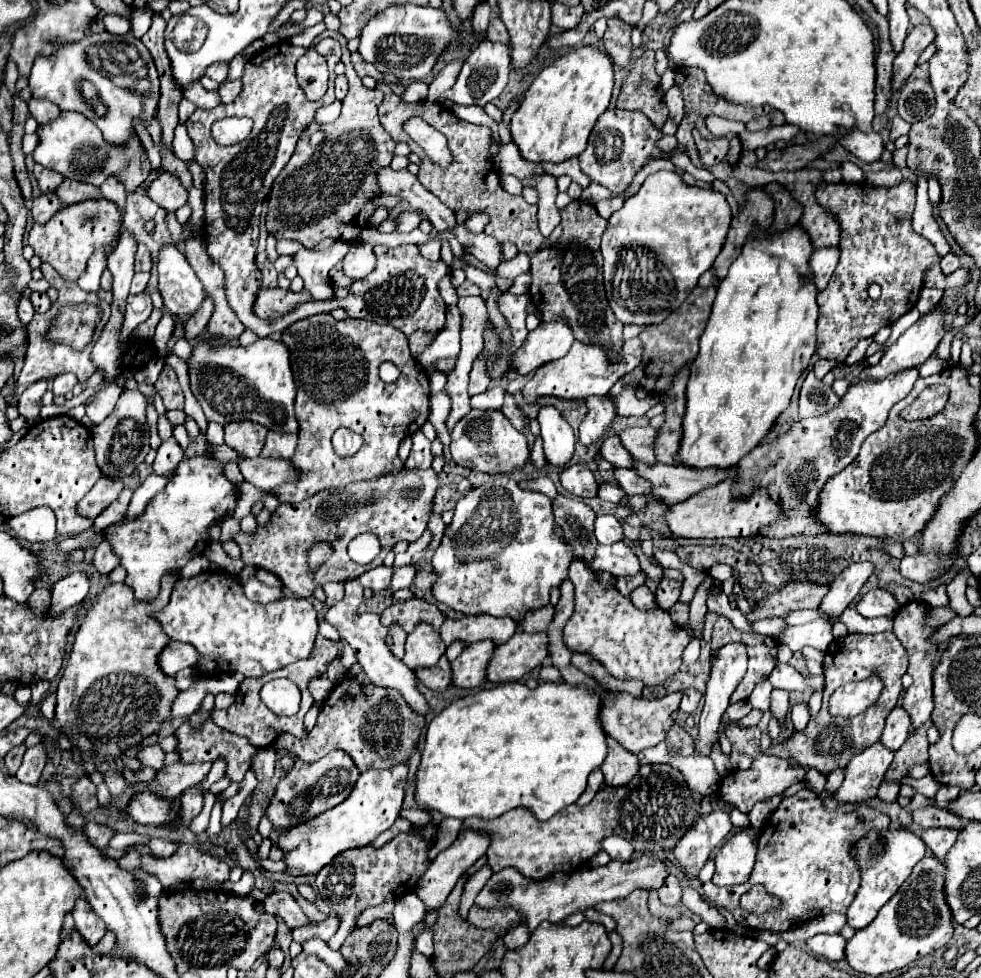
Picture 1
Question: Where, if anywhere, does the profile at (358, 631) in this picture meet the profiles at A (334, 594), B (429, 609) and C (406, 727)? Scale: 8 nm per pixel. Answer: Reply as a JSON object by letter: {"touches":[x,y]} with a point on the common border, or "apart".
{"A":{"touches":[341,598]},"B":{"touches":[382,623]},"C":{"touches":[389,688]}}

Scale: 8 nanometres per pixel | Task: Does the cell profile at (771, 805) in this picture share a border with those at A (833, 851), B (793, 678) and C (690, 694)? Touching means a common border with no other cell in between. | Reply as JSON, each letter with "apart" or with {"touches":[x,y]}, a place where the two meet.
{"A":{"touches":[771,814]},"B":"apart","C":"apart"}

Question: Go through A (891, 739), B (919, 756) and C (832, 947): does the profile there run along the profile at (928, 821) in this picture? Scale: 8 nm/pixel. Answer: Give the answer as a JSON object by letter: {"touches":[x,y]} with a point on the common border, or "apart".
{"A":"apart","B":"apart","C":"apart"}

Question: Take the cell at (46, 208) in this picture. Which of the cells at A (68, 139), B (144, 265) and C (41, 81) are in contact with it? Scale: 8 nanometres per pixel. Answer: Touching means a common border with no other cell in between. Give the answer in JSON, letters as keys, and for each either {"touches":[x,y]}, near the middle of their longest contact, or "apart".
{"A":"apart","B":"apart","C":"apart"}

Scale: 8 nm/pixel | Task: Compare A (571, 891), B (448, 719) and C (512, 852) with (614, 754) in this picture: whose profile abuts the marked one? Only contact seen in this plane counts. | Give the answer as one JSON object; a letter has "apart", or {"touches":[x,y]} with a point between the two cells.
{"A":"apart","B":{"touches":[606,752]},"C":{"touches":[626,783]}}

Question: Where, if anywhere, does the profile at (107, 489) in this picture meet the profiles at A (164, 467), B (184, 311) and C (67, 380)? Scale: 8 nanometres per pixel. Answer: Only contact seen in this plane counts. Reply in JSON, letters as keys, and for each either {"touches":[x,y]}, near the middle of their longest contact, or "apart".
{"A":"apart","B":"apart","C":"apart"}

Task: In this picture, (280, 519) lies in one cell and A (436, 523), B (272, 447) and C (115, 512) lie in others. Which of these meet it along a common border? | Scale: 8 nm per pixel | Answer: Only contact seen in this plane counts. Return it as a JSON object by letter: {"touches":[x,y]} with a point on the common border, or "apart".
{"A":{"touches":[428,520]},"B":"apart","C":"apart"}

